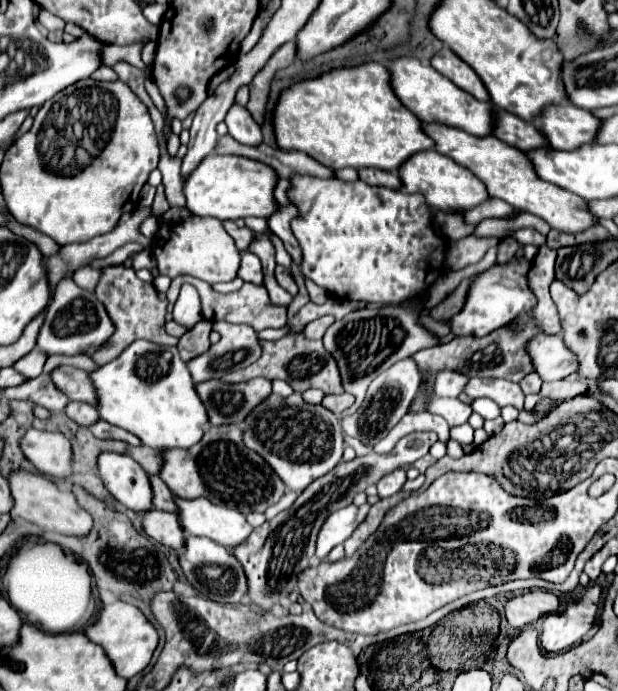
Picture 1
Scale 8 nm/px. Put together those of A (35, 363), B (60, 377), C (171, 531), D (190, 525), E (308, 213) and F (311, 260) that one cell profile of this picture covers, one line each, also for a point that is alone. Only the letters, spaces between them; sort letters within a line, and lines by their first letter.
A
B
C
D
E F

